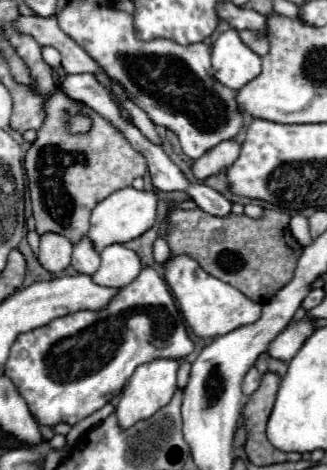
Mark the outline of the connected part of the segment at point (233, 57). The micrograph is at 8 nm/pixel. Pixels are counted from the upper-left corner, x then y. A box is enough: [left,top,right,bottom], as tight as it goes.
[212,30,262,90]

